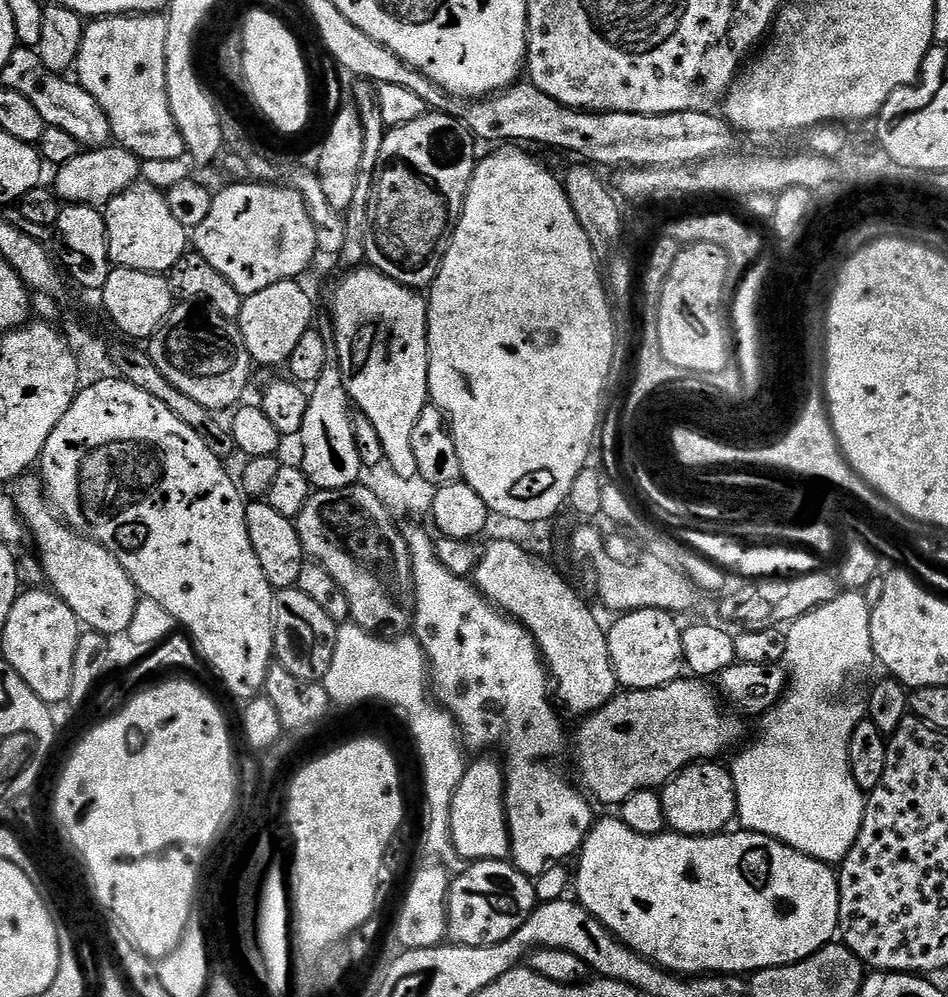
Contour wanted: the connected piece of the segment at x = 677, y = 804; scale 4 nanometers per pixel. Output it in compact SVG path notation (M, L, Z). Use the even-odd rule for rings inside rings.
M697 762L688 765L677 776L663 785L659 793L664 807L664 818L671 831L681 836L715 836L737 819L736 791L732 773L720 762Z

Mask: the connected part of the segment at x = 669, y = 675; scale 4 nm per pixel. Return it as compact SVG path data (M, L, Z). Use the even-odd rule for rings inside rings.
M635 608L615 617L616 620L607 629L608 649L614 666L617 685L628 690L649 692L652 688L661 688L685 675L684 655L682 654L682 628L676 625L677 617L670 612L657 608Z

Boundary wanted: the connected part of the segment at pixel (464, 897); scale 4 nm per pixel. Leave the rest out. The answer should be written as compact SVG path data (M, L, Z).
M478 860L448 886L448 936L451 943L494 946L514 934L536 909L538 897L531 879L508 860Z

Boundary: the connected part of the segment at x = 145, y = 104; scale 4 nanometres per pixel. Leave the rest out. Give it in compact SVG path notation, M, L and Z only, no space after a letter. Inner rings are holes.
M163 15L158 16L107 16L104 20L91 21L85 27L84 37L80 52L76 56L76 67L74 69L75 79L90 94L94 94L94 102L102 106L108 115L108 121L112 127L112 140L117 145L133 152L142 162L148 160L176 160L181 155L185 155L186 149L184 139L174 122L174 114L170 114L170 98L166 94L166 30L168 29L167 19Z

